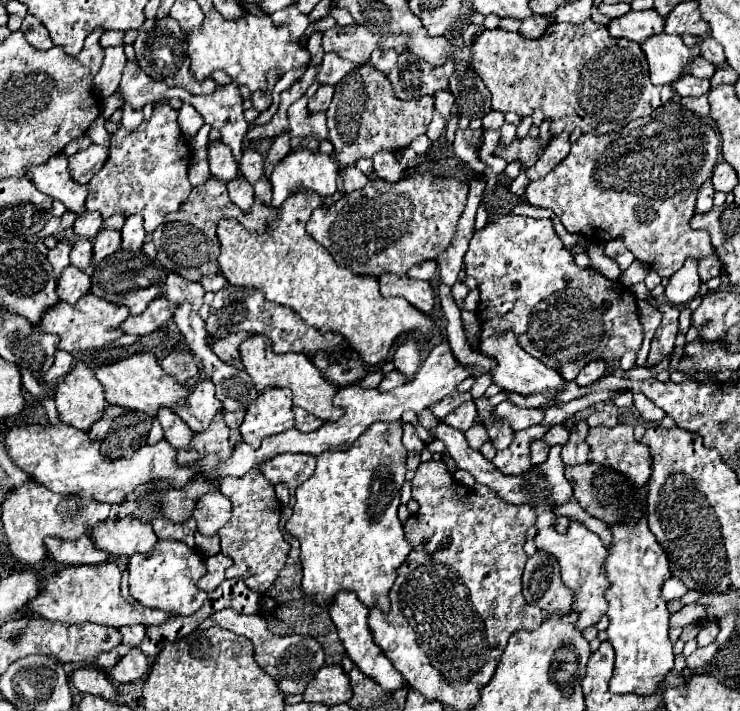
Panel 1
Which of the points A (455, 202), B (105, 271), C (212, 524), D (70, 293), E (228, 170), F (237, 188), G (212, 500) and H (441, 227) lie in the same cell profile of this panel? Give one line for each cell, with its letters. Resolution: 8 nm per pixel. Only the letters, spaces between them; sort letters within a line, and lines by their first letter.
A H
B
C G
D
E
F

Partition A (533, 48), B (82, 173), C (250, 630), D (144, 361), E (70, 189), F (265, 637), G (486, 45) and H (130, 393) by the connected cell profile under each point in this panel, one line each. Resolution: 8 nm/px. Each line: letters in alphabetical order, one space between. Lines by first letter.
A G
B
C F
D H
E

